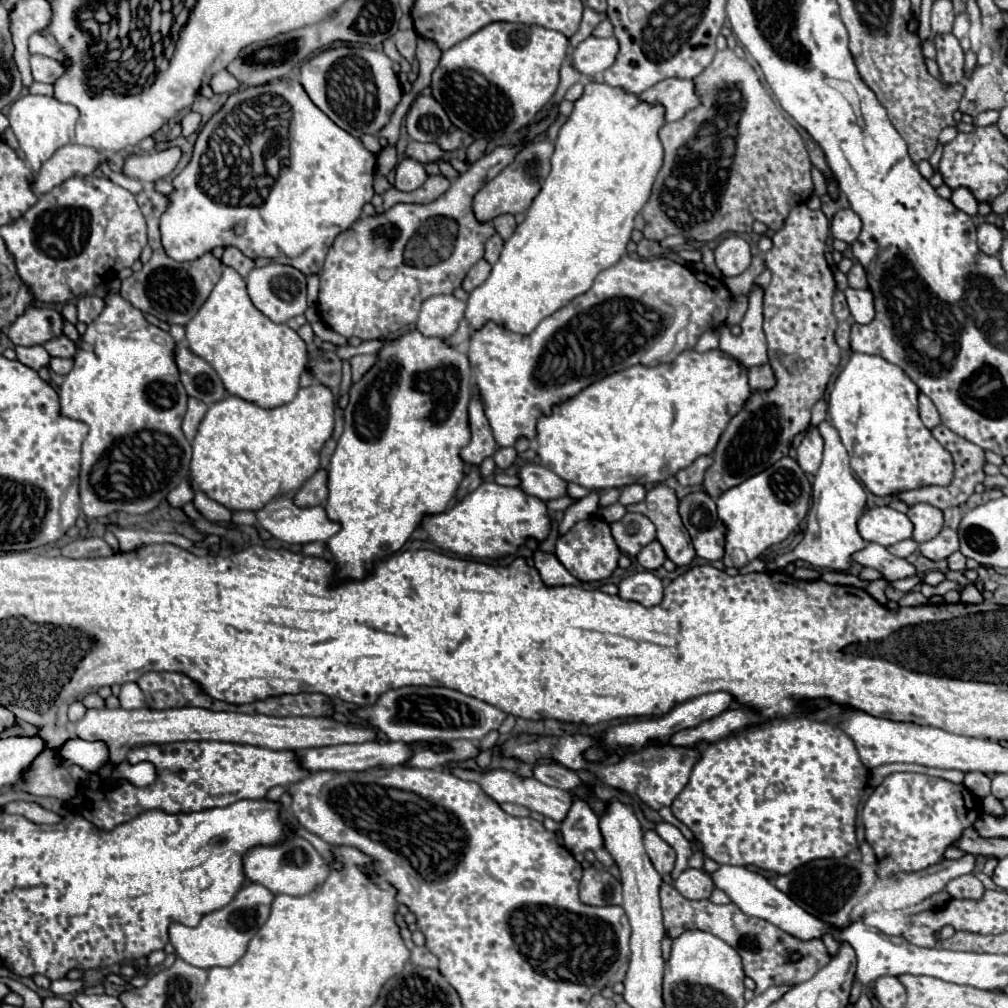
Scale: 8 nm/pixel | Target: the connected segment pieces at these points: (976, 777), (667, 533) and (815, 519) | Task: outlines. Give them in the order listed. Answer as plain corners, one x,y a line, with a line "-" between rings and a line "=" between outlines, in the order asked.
966,773
964,787
968,787
978,797
990,795
990,781
988,781
988,775
984,773
=
656,485
648,491
642,503
628,507
628,511
638,511
646,515
658,529
656,539
664,547
666,557
674,561
676,567
686,567
692,563
696,553
694,547
688,543
690,535
688,531
684,531
676,507
678,507
676,493
666,485
=
822,421
818,429
824,437
824,461
812,483
812,507
806,517
808,525
806,525
804,537
794,551
770,560
767,564
767,569
770,571
783,569
789,563
802,560
808,561
814,567
846,573
852,565
852,555
866,547
866,541
860,537
858,525
856,525
864,513
866,493
862,485
856,481
856,477
852,475
848,453
840,443
838,431
828,421

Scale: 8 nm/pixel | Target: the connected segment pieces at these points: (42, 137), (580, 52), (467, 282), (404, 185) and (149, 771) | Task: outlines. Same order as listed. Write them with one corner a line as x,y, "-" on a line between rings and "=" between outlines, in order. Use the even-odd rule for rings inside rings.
24,95
16,103
10,105
8,111
10,127
20,143
20,149
26,153
26,161
34,173
40,171
42,163
48,161
54,151
64,147
66,143
74,141
74,125
78,121
78,111
76,107
68,103
60,103
52,97
44,95
=
588,37
582,41
574,51
572,51
572,63
582,75
596,75
606,71
618,55
618,39
608,37
608,39
598,39
598,37
=
480,259
480,261
466,273
466,277
464,277
464,281
462,281
462,289
464,289
466,293
470,293
470,291
476,289
478,285
482,285
482,283
488,279
488,275
490,275
488,263
486,263
484,259
=
402,159
396,167
396,181
394,181
394,187
398,191
414,191
418,189
420,185
424,185
424,181
428,179
426,171
424,171
424,165
418,163
416,159
=
120,763
114,773
112,779
128,779
132,785
136,787
146,787
152,785
156,781
156,771
152,767
152,763
138,763
138,765
130,765
130,763

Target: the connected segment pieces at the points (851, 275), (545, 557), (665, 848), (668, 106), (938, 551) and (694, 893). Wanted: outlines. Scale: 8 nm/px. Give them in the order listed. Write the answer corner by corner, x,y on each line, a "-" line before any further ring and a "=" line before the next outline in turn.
854,263
854,267
848,271
848,285
854,287
854,289
868,289
866,271
860,263
=
527,539
525,545
533,551
534,566
539,571
542,581
548,587
556,585
578,585
580,581
570,577
568,571
560,563
554,554
539,550
538,543
534,539
=
654,831
644,833
644,847
646,847
646,853
648,853
654,869
660,875
666,875
674,869
674,859
676,859
674,849
666,841
662,841
=
664,79
640,95
640,101
664,107
664,121
678,121
684,113
698,105
692,81
686,79
=
944,527
936,539
920,543
920,553
930,561
942,561
942,559
948,559
952,553
956,553
958,547
960,543
958,543
956,531
952,531
950,527
=
688,867
674,881
674,887
686,899
708,899
712,889
714,889
714,881
710,879
710,875
704,869
692,869
692,867

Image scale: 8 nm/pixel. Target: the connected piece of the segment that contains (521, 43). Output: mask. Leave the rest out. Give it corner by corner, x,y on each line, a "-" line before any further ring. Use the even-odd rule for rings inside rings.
490,23
442,53
442,59
432,73
432,97
444,107
450,121
460,131
480,139
496,137
510,141
528,127
536,113
554,97
560,81
560,65
568,55
568,45
568,39
560,31
538,25

